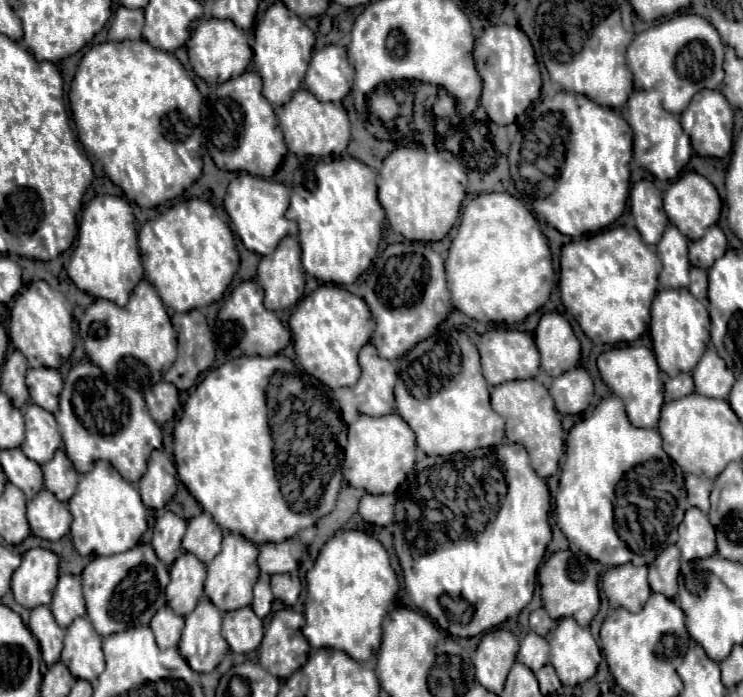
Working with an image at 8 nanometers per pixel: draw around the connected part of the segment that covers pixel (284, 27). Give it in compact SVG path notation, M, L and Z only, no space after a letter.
M275 2L265 12L263 20L255 28L255 46L253 46L253 62L257 66L259 76L263 78L263 92L271 104L285 104L289 96L301 88L307 64L311 60L315 44L315 34L305 26L293 12L285 8L283 2Z

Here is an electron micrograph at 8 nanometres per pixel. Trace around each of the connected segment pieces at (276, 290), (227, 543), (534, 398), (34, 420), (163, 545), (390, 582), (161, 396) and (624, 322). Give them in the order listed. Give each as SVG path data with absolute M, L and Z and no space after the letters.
M285 236L273 254L261 258L257 282L265 290L265 308L269 310L285 310L303 296L305 278L297 238Z
M227 532L221 552L207 566L207 580L205 580L207 598L223 612L249 606L253 600L253 584L257 582L257 578L259 578L257 546L249 540L245 540L241 534Z
M513 380L491 386L491 408L507 420L509 442L517 442L527 448L537 476L541 476L543 480L553 476L563 454L563 428L547 388L537 380Z
M31 404L25 412L25 440L21 450L31 460L45 464L53 458L55 450L61 446L61 434L51 412L45 412L41 406Z
M165 512L155 522L151 544L153 544L159 560L165 562L167 566L171 566L173 560L181 554L181 540L183 540L185 528L187 528L187 522L173 512Z
M341 530L321 548L315 566L307 572L305 628L313 648L343 650L357 662L371 660L381 644L381 622L399 590L389 554L379 540L361 530Z
M157 382L144 391L144 399L153 420L157 424L165 424L171 420L179 408L179 392L169 382Z
M607 228L589 236L589 240L563 246L560 298L595 344L633 342L649 328L649 308L657 294L659 270L661 264L655 248L647 246L635 228Z

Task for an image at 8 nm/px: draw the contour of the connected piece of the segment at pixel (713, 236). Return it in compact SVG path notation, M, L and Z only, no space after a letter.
M715 224L707 228L701 240L689 242L689 260L693 266L701 270L709 270L717 258L721 258L727 250L727 238L723 230Z

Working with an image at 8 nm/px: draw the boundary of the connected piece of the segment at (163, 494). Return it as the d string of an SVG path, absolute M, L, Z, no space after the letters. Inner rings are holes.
M158 450L160 457L155 459L155 451L148 460L147 472L139 480L139 494L143 504L151 510L161 510L174 496L177 490L177 476L173 476L174 469L171 461L164 459L163 452ZM164 466L171 471L165 470Z

